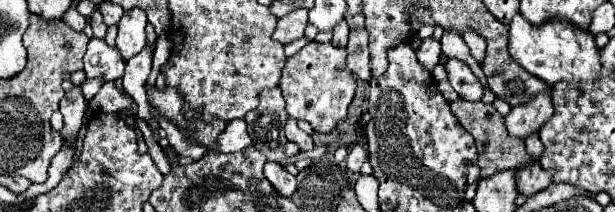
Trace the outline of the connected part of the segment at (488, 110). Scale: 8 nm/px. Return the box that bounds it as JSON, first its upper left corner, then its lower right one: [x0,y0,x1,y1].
[449,97,531,179]

